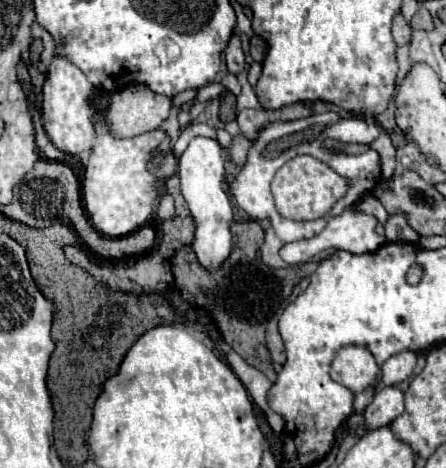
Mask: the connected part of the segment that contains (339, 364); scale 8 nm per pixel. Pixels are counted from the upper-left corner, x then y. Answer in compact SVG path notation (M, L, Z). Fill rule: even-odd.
M346 345L336 351L330 367L330 377L336 383L346 385L354 393L360 393L374 383L378 371L380 367L376 365L372 353L366 347Z

